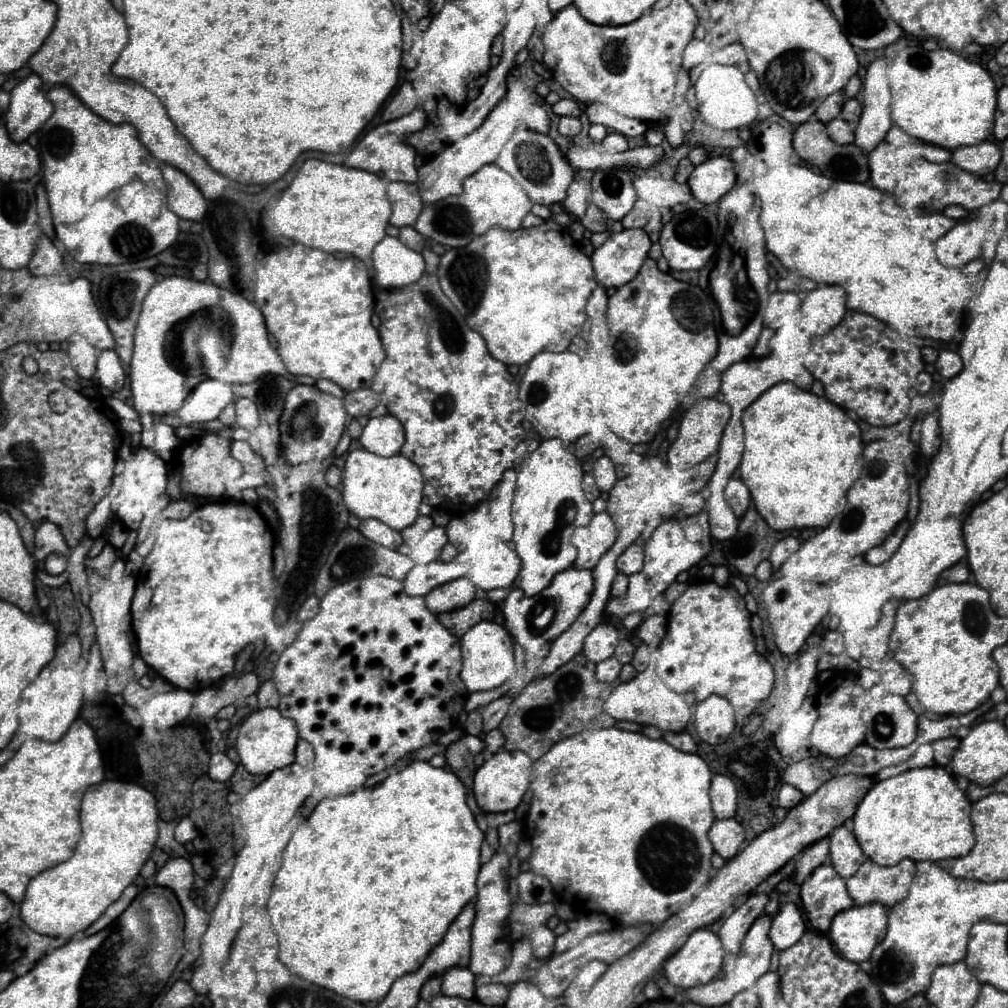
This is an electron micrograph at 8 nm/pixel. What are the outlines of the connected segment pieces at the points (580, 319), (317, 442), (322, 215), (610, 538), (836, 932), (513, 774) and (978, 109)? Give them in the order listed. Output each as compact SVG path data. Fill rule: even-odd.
M547 219L537 227L517 231L493 227L485 235L473 239L469 245L449 249L441 257L437 277L443 293L457 307L467 325L485 339L489 353L505 365L525 365L541 351L565 351L573 337L581 333L587 319L587 299L597 289L591 259L553 219Z
M295 385L287 395L285 409L279 419L279 431L281 431L279 447L283 459L289 465L329 459L343 435L345 421L347 421L347 413L341 399L329 393L321 393L317 387Z
M307 159L301 165L293 183L271 209L275 227L287 239L327 253L353 255L367 265L371 263L373 247L385 237L389 217L387 183L379 175L319 159Z
M605 511L597 513L589 525L577 527L571 535L571 543L579 551L575 567L593 569L615 541L617 541L617 527L613 519Z
M881 903L851 907L837 913L829 931L829 937L837 945L839 953L855 963L867 961L885 935L887 907Z
M499 751L495 755L491 755L483 767L477 769L475 773L475 783L473 783L473 793L477 797L477 803L479 803L479 809L483 813L503 813L503 811L513 811L525 791L529 789L529 783L531 783L531 759L523 753L523 751L513 751L513 753L507 753L507 751Z
M905 47L891 61L887 69L887 79L891 85L893 101L893 126L900 127L911 137L925 143L933 143L945 149L957 149L963 145L977 145L993 135L993 117L997 107L997 87L989 71L985 71L975 61L951 51L937 49L925 51L923 47Z

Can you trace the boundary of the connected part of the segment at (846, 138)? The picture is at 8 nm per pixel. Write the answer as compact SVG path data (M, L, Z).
M833 119L831 123L827 123L827 133L835 143L853 143L855 139L853 125L845 123L843 119Z

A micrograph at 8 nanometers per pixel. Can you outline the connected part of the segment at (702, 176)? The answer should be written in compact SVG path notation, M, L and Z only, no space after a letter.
M711 157L697 165L689 177L691 193L701 203L715 203L737 183L735 163L727 157Z

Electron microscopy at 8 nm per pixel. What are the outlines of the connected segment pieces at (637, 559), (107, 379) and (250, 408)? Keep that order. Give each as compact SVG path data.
M633 543L619 555L617 569L625 575L631 575L631 573L641 571L641 567L643 567L643 545Z
M103 351L97 359L97 379L109 391L119 391L125 383L125 371L115 351Z
M237 399L235 401L235 411L237 411L237 425L243 429L255 429L259 419L257 419L257 407L251 399Z

